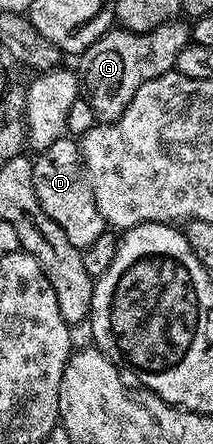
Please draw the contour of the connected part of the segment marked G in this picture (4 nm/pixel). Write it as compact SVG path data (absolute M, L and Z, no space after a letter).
M180 19L167 21L149 33L132 33L129 29L113 27L82 54L82 93L90 107L94 107L97 122L116 121L142 83L150 83L150 79L175 70L178 55L190 44L189 26L182 22Z

